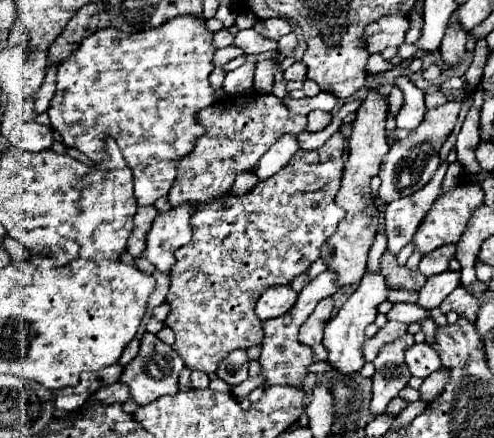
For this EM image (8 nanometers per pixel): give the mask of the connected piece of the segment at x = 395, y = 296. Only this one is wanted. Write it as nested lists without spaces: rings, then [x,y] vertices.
[[[389,291],[387,300],[391,303],[415,303],[415,293],[413,291]]]

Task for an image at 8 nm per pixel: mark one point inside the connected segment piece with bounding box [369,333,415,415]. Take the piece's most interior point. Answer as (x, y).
(391, 374)

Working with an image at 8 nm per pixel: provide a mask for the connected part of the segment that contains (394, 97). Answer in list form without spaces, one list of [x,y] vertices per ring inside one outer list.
[[[391,87],[391,93],[389,93],[389,111],[393,115],[397,115],[397,111],[401,109],[403,105],[403,93],[399,87]]]

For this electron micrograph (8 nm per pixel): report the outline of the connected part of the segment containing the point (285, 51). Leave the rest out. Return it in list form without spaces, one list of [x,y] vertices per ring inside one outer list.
[[[289,33],[289,35],[285,35],[285,37],[281,37],[279,41],[277,41],[277,51],[279,51],[279,55],[281,57],[287,57],[287,55],[291,55],[293,53],[293,49],[295,49],[295,45],[297,45],[297,37],[293,35],[293,33]]]

